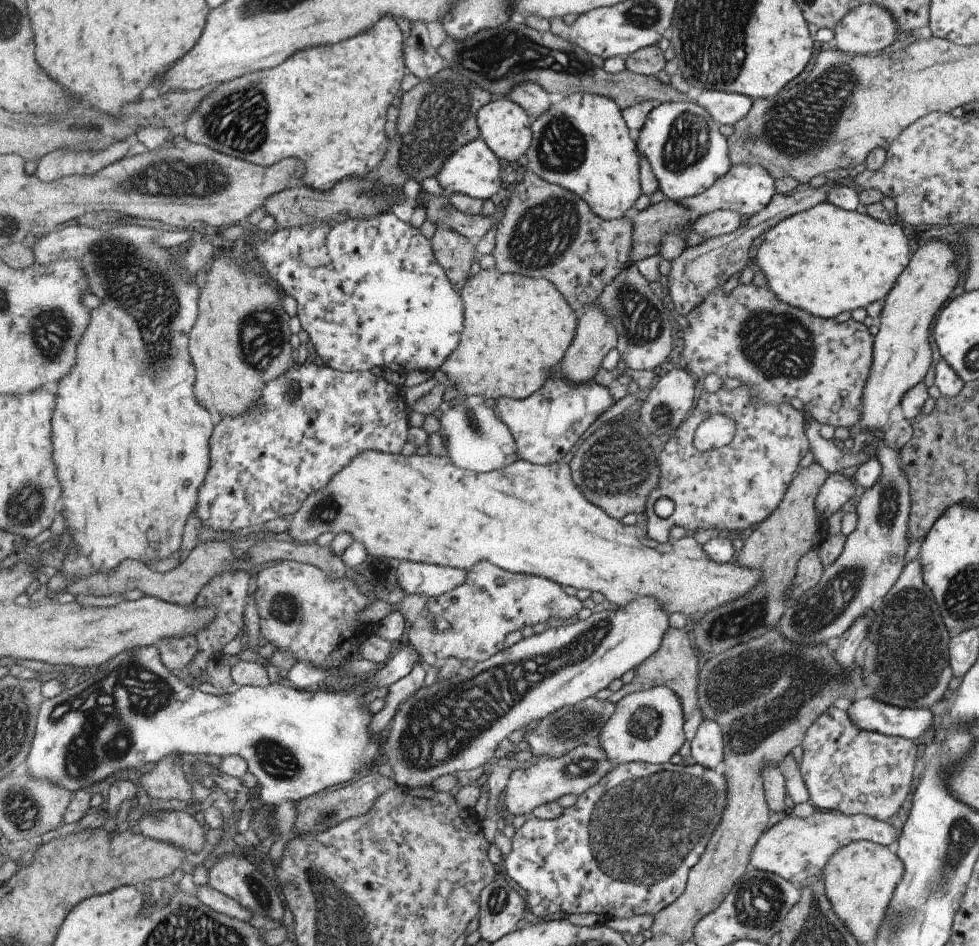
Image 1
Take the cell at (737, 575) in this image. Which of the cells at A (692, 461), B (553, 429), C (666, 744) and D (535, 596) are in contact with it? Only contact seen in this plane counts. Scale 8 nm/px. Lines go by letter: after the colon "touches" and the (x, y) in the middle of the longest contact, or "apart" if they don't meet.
A: touches (653, 542)
B: touches (539, 464)
C: apart
D: touches (515, 572)

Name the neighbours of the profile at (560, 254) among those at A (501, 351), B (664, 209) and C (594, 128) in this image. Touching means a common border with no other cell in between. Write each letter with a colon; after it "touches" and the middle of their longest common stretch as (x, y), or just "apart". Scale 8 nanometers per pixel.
A: touches (539, 278)
B: touches (633, 240)
C: touches (575, 193)

